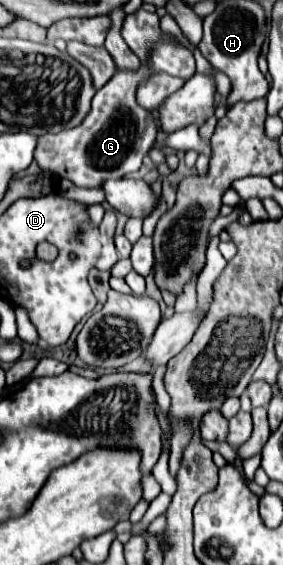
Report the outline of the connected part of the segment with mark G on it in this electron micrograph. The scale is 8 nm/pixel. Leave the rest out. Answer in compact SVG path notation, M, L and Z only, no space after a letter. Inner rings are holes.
M170 35L158 41L158 45L148 53L146 61L140 63L136 71L116 71L114 77L96 91L92 99L92 111L86 115L82 125L74 129L64 129L56 135L42 135L34 159L42 171L70 179L78 187L100 187L106 179L120 179L126 173L140 169L144 155L156 143L158 125L150 109L142 109L136 101L136 89L146 77L154 73L168 73L172 77L182 77L184 81L196 73L192 51L184 45L172 45Z

